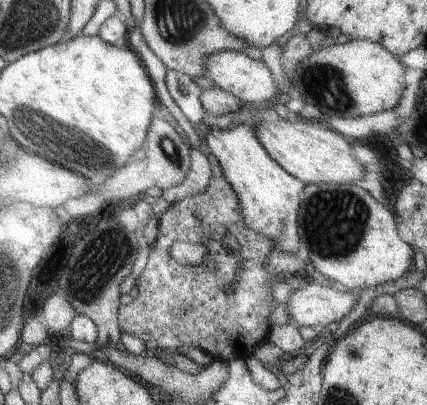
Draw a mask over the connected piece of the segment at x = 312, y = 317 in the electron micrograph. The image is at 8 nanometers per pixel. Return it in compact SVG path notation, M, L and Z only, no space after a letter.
M309 282L305 288L295 290L285 304L295 326L327 328L327 324L347 316L357 306L357 300L351 290L335 290L333 286Z

